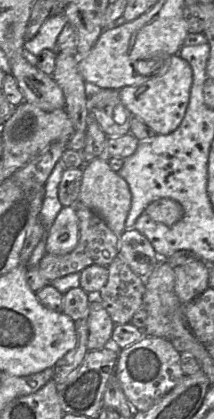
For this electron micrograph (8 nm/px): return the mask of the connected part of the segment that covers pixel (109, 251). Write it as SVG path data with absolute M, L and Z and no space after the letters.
M80 202L75 204L79 220L79 241L74 250L65 255L46 253L38 264L38 271L48 283L73 273L80 273L92 265L108 267L119 255L120 236L116 235L101 216Z

